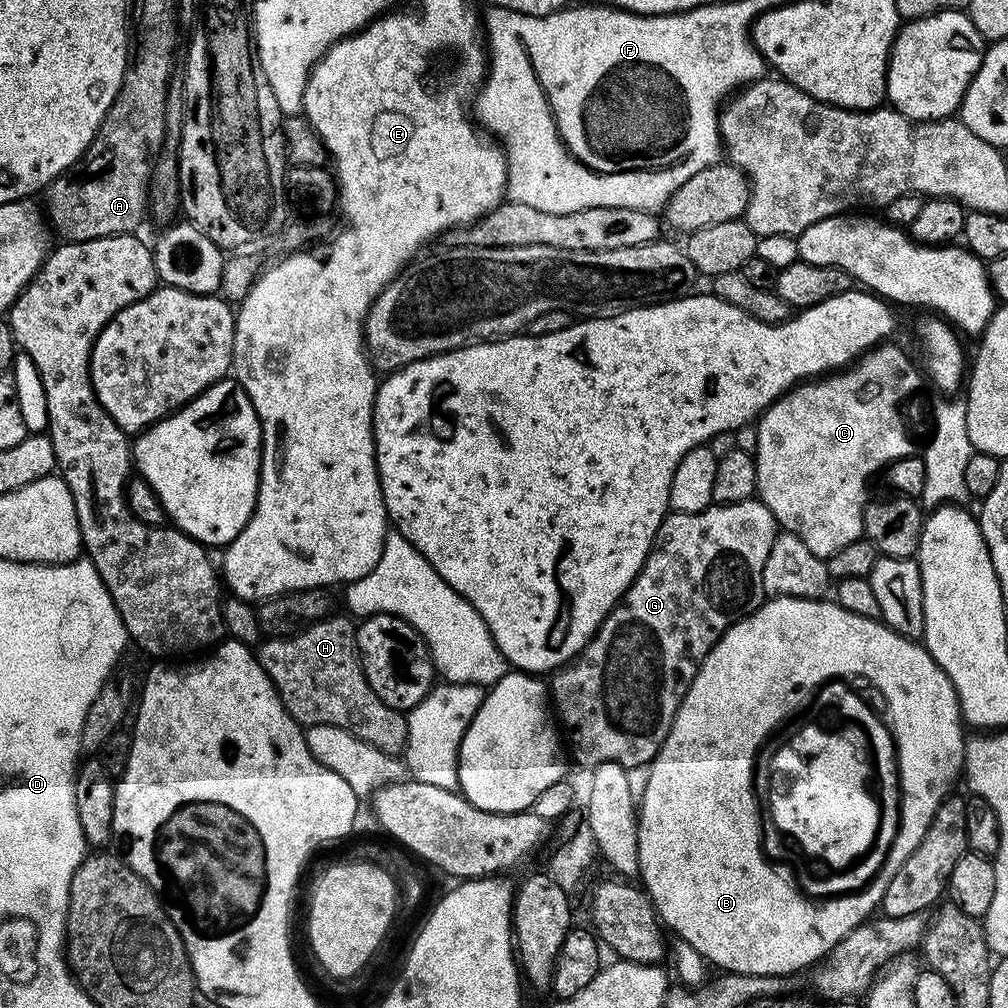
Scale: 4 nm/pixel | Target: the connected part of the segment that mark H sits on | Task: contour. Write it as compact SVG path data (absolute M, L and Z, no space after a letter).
M329 614L323 620L315 620L307 628L302 628L287 638L265 639L258 648L259 664L276 687L282 706L286 706L286 710L295 718L297 724L338 726L354 738L374 746L379 752L399 757L404 750L404 739L408 736L405 713L396 712L386 706L386 702L382 702L382 698L378 698L378 694L370 690L370 682L366 682L364 667L360 664L360 652L356 648L357 625L347 615L336 615Z

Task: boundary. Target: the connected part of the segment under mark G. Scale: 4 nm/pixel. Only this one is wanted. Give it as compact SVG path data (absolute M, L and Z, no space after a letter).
M758 498L743 500L737 504L713 503L701 512L669 511L664 521L658 526L656 541L652 543L652 549L648 551L642 570L636 575L632 585L624 591L619 604L600 623L600 629L592 635L592 640L577 654L575 660L571 660L564 667L551 673L550 700L563 731L566 736L566 731L568 731L568 736L572 739L571 759L573 756L585 770L597 768L602 762L618 762L622 767L630 769L643 764L649 765L655 760L666 734L670 734L670 726L678 714L678 706L682 706L682 698L686 698L702 662L708 657L712 647L723 638L729 628L734 627L745 616L751 616L761 604L765 603L766 593L762 582L762 570L766 566L766 558L770 558L770 546L774 546L774 538L777 535L778 525L774 514Z

